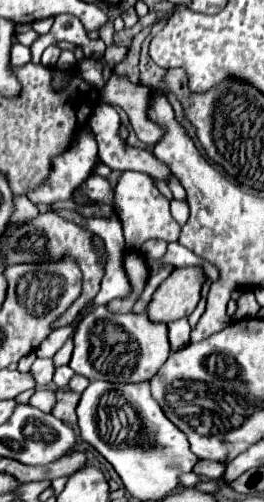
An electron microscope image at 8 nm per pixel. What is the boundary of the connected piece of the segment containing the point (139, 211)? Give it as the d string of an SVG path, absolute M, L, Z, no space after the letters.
M132 170L122 172L122 176L114 186L112 206L122 222L126 250L140 250L142 244L152 238L164 242L176 242L180 236L180 226L170 216L170 202L160 194L154 180L144 172L132 172Z

